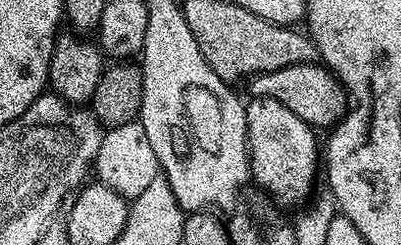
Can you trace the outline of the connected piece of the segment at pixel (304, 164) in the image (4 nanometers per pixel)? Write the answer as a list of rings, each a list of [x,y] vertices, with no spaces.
[[[266,97],[252,98],[245,106],[245,114],[252,184],[270,193],[281,205],[304,206],[310,200],[313,180],[319,177],[319,141],[317,145],[314,126],[299,119],[295,111],[287,111],[283,103]]]

